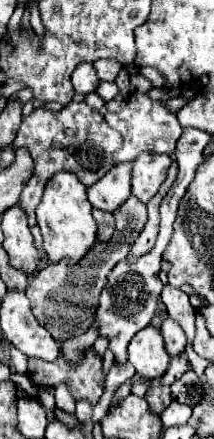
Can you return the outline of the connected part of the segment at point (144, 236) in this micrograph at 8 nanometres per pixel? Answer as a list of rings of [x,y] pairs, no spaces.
[[[172,164],[172,166],[170,166],[170,170],[168,170],[166,180],[164,180],[164,182],[162,182],[162,186],[160,186],[160,190],[158,190],[158,192],[156,192],[156,196],[150,200],[150,204],[148,204],[148,222],[146,222],[146,226],[144,226],[142,234],[134,240],[134,246],[130,248],[130,252],[128,252],[128,256],[126,256],[126,260],[128,260],[130,264],[134,264],[134,260],[138,260],[142,254],[150,252],[150,248],[154,246],[154,240],[156,240],[156,234],[158,234],[158,224],[160,224],[158,208],[160,208],[162,198],[164,198],[164,196],[166,196],[166,192],[170,190],[170,186],[172,186],[172,182],[174,182],[176,174],[178,174],[178,166],[176,166],[176,164]]]

